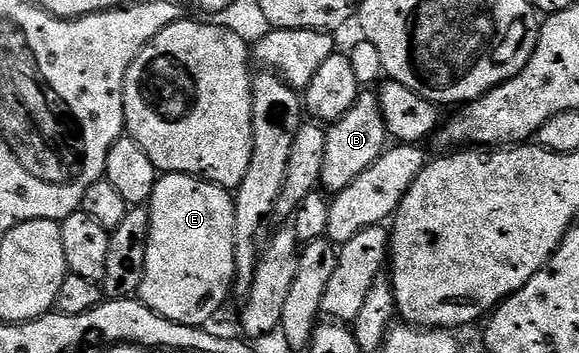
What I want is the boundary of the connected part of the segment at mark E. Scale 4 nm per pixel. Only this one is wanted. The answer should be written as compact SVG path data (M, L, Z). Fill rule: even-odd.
M162 173L156 183L156 187L152 191L152 195L150 196L148 208L150 211L150 238L148 239L148 255L146 256L146 262L144 263L144 279L142 280L142 287L140 290L141 301L152 311L156 311L160 315L164 315L164 319L172 319L176 323L184 323L185 325L200 325L203 327L209 326L211 324L209 321L221 311L222 304L229 299L230 293L232 297L232 290L236 285L236 278L234 275L234 198L231 190L223 189L221 185L214 185L210 181L203 181L201 177L191 177L188 173Z

